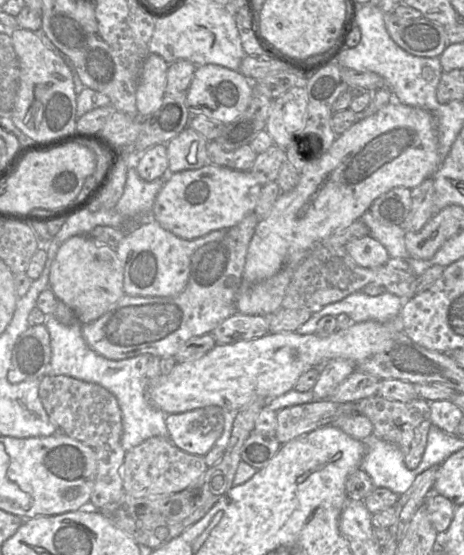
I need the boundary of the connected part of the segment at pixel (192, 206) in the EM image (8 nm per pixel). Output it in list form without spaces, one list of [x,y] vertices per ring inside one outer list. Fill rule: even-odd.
[[[214,164],[173,173],[155,198],[151,216],[164,229],[190,240],[212,231],[230,228],[253,212],[261,185],[250,171],[238,171]]]

